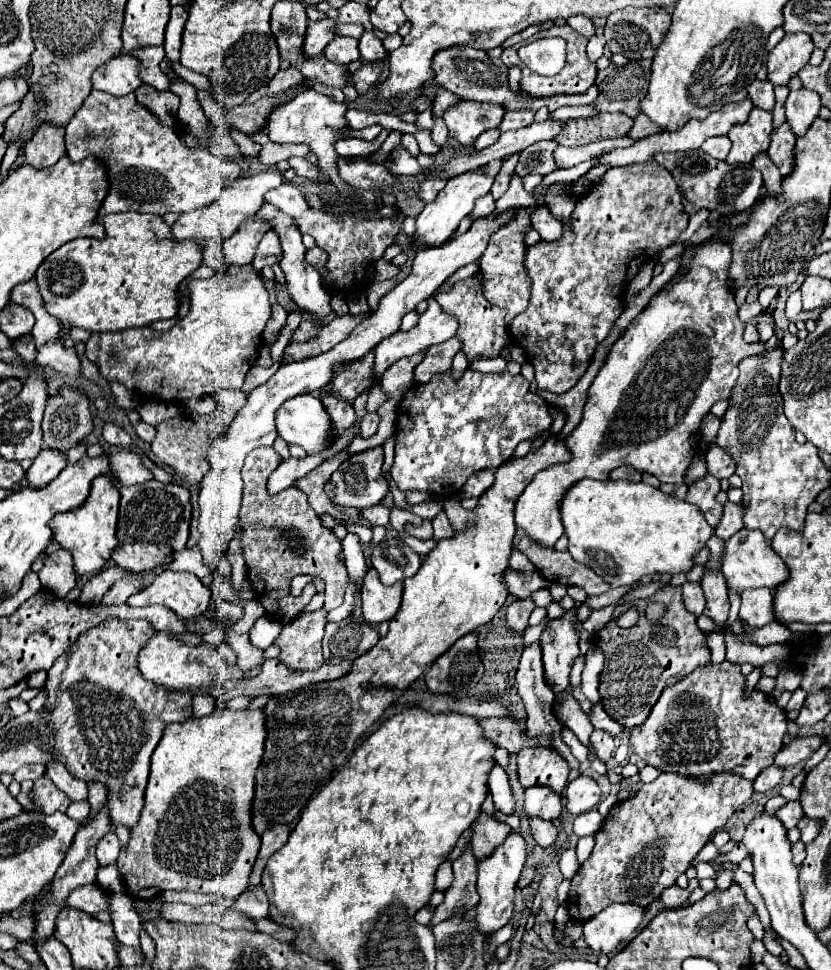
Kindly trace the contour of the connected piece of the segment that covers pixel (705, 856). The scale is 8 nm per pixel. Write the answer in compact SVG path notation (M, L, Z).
M708 842L696 855L693 860L693 866L697 865L700 862L708 862L712 859L718 857L720 854L718 853L718 849L712 842Z

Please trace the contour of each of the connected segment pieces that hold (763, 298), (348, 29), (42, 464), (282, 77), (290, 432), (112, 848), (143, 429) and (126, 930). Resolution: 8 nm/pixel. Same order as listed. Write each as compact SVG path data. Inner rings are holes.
M772 285L772 287L764 287L764 289L760 291L758 301L762 303L762 307L764 307L764 309L768 309L768 307L770 307L770 303L772 303L772 299L778 295L778 291L780 291L780 287L776 287L776 285Z
M342 23L342 25L336 25L336 35L346 35L346 37L360 39L362 33L364 33L364 27L358 25L358 23Z
M42 447L38 457L32 461L32 467L28 469L28 485L40 489L42 485L48 485L58 473L66 467L66 455L56 449Z
M290 65L290 69L284 69L284 71L280 69L280 71L274 75L274 79L270 81L270 85L254 91L254 93L246 99L245 104L255 103L261 97L286 91L286 89L290 89L290 87L296 87L296 85L300 85L302 81L304 81L304 75L300 73L300 69L296 69L296 65Z
M298 395L276 411L276 429L286 443L296 443L304 451L320 453L330 443L330 417L318 397Z
M106 833L98 845L96 845L96 857L98 857L98 863L100 865L110 865L118 859L118 853L120 853L120 843L118 843L118 837L116 833Z
M138 421L138 423L134 425L134 431L136 431L136 435L138 435L140 439L144 439L146 443L150 443L150 441L154 439L154 425L148 425L148 423L144 423L144 421Z
M108 893L112 911L112 927L116 933L116 939L122 945L130 945L134 949L140 949L138 943L138 931L140 931L140 917L132 911L132 897L128 893Z

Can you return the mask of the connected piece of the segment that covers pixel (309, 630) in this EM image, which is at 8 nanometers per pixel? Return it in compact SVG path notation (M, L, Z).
M320 609L314 613L302 613L296 621L284 625L274 641L274 645L282 649L278 661L292 671L318 669L324 663L320 641L326 623L326 611Z

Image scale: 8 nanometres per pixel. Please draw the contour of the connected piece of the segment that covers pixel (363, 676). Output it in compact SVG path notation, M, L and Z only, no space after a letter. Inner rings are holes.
M554 435L540 449L530 451L526 457L510 459L504 465L500 465L496 469L494 485L480 497L480 503L474 511L466 511L461 506L461 499L458 496L445 500L443 511L452 521L458 535L454 539L442 539L438 547L422 559L424 563L420 571L412 579L404 581L402 605L398 613L390 619L388 635L382 637L366 655L354 659L352 671L348 675L326 683L304 685L288 693L272 695L268 699L268 703L264 705L266 743L260 767L256 771L256 793L252 801L252 827L260 837L274 825L292 825L292 821L300 815L308 799L314 797L314 793L326 781L330 781L334 771L346 763L358 739L382 717L386 707L390 707L424 673L424 669L432 661L436 661L444 651L448 651L456 639L460 639L466 633L472 633L476 627L488 623L498 613L498 609L504 605L508 597L508 587L504 585L502 577L510 567L508 559L512 553L512 539L516 533L514 505L536 473L548 469L550 465L566 461L570 461L570 451L566 449L564 441L558 441Z

